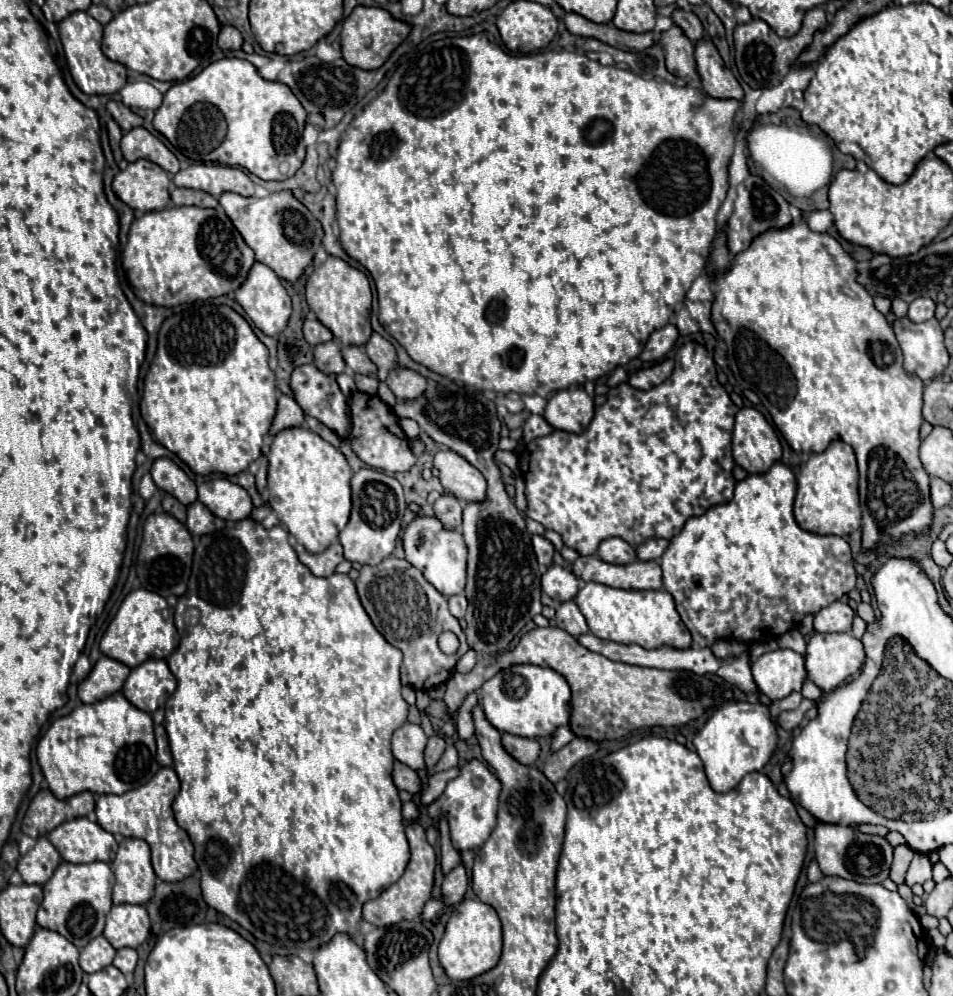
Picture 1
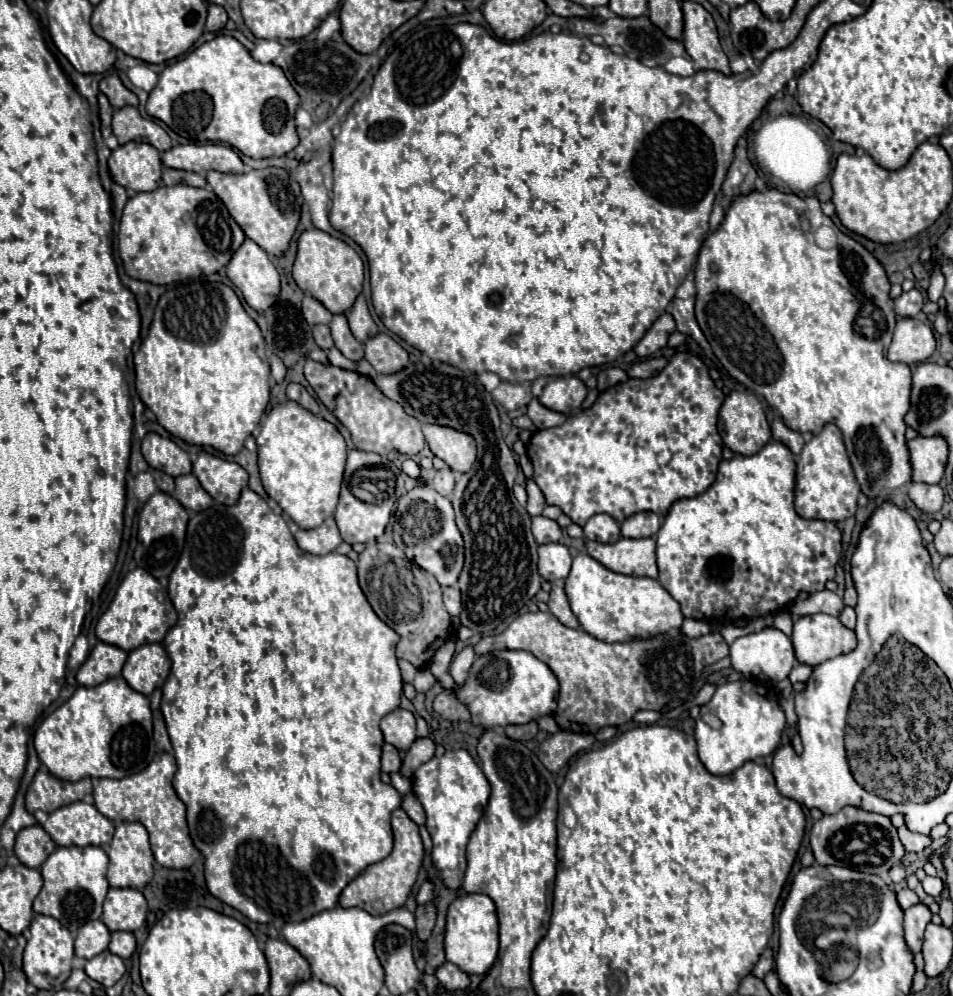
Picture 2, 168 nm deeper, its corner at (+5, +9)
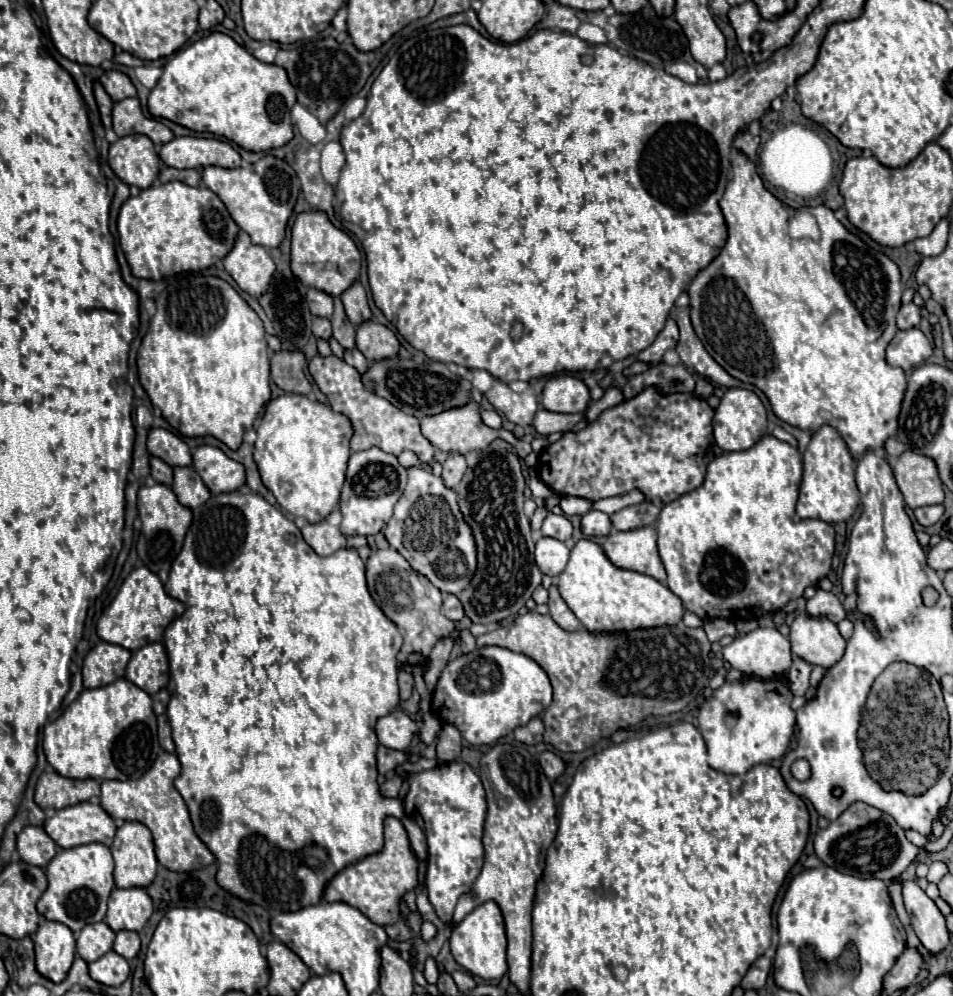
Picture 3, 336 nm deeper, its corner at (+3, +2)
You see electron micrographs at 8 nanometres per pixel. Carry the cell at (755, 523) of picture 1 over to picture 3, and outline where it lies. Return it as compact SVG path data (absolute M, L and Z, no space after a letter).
M762 435L762 439L758 439L750 449L744 451L730 451L730 453L722 453L716 455L714 459L710 459L708 467L706 467L706 475L704 475L704 483L690 491L680 495L678 499L666 503L656 519L656 529L658 529L658 551L660 557L664 561L666 573L668 573L668 587L682 599L682 605L686 611L696 613L700 619L708 621L708 619L716 619L716 617L724 617L724 619L758 619L762 615L768 613L776 613L780 611L788 601L798 599L806 587L816 587L818 581L822 577L826 577L830 563L832 563L832 555L834 555L834 527L826 521L820 519L794 519L794 505L798 499L798 485L802 481L802 457L798 453L796 447L772 437L772 435Z

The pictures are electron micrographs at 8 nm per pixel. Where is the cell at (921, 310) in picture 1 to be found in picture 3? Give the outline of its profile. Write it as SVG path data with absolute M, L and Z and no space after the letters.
M914 303L902 305L902 309L898 311L898 317L896 317L896 323L898 323L898 329L916 327L920 323L920 309Z

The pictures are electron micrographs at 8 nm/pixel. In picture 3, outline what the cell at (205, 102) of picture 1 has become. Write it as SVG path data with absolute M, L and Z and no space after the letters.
M212 31L210 35L178 49L172 55L172 59L168 59L168 63L162 69L162 77L150 91L148 111L154 117L166 117L192 131L212 133L216 137L234 141L236 145L248 151L268 151L274 147L282 147L292 139L290 109L294 103L296 103L294 87L290 85L286 71L282 67L258 61L232 37L220 31Z

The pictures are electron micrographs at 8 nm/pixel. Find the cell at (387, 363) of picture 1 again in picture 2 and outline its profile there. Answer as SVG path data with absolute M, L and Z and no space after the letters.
M358 296L352 312L346 318L348 318L350 330L352 330L352 334L358 342L366 342L368 338L374 338L378 334L378 326L376 326L376 322L372 320L372 316L368 312L364 296Z

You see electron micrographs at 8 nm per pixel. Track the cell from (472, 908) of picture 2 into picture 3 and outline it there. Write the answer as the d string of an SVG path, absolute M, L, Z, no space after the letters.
M488 901L480 907L476 907L466 919L452 929L450 947L454 959L472 975L478 975L482 979L502 979L508 971L506 961L506 929L504 919L500 913L500 907L494 901Z

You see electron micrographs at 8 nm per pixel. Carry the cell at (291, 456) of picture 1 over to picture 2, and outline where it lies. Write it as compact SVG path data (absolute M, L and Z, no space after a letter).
M286 402L272 408L272 412L266 416L256 442L258 442L258 466L260 466L260 476L262 476L266 494L272 500L276 500L278 506L302 530L312 530L320 526L320 522L324 522L328 514L334 514L340 500L340 486L342 486L342 474L344 474L348 450L342 434L330 422L316 418L302 406L296 406L294 402Z

